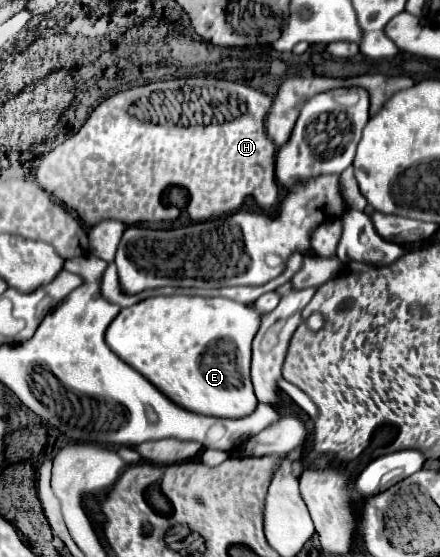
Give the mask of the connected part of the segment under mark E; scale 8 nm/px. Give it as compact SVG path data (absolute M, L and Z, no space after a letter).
M276 291L258 297L254 305L244 305L224 297L150 297L116 315L106 329L106 343L124 363L142 373L142 377L146 377L178 407L208 417L244 417L250 415L258 403L250 383L250 345L260 329L262 315L270 313L278 301L280 297Z

